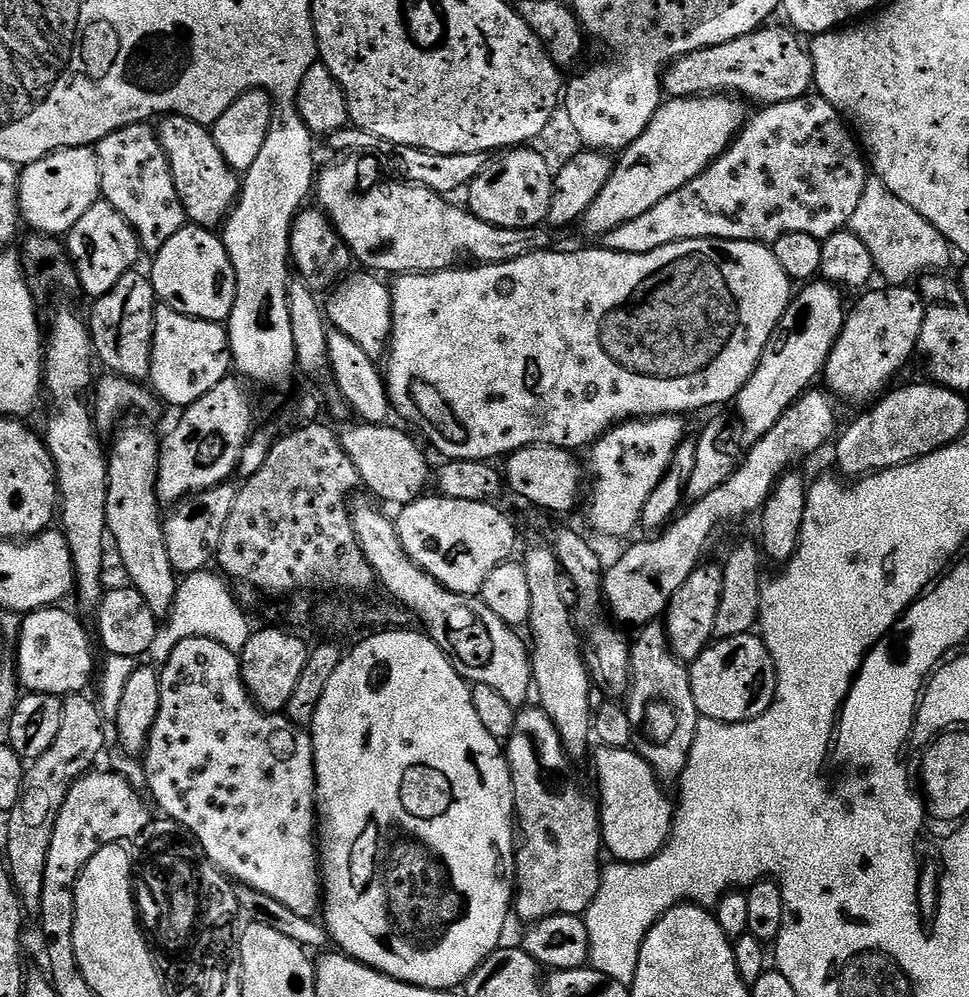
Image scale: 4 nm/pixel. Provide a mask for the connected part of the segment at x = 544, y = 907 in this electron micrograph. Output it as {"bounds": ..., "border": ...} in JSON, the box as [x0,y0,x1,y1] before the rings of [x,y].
{"bounds":[506,706,602,926],"border":[[[528,706],[517,715],[514,730],[506,741],[506,755],[508,769],[512,771],[512,793],[516,799],[514,816],[518,821],[519,835],[520,832],[524,835],[524,841],[519,841],[516,853],[515,919],[517,916],[525,920],[525,925],[531,926],[551,916],[583,917],[598,894],[602,871],[602,864],[599,864],[602,843],[597,801],[588,800],[587,794],[576,785],[572,777],[574,764],[568,749],[564,747],[559,730],[543,708]]]}

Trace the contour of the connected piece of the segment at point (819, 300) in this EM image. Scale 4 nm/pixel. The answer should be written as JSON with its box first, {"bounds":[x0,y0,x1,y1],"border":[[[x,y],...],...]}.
{"bounds":[734,282,846,442],"border":[[[808,282],[801,288],[804,289],[793,295],[786,314],[774,330],[760,365],[734,401],[734,407],[740,411],[740,424],[752,442],[762,439],[784,411],[815,385],[812,383],[823,373],[844,325],[846,304],[844,308],[841,289],[827,282]]]}

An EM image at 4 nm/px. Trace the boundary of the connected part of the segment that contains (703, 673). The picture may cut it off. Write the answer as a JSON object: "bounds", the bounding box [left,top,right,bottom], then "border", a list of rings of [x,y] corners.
{"bounds":[688,632,776,724],"border":[[[752,632],[734,638],[716,640],[709,644],[708,649],[699,658],[691,661],[688,677],[690,678],[690,690],[694,694],[694,706],[705,720],[723,724],[741,724],[766,714],[766,710],[776,697],[776,664],[763,639]]]}

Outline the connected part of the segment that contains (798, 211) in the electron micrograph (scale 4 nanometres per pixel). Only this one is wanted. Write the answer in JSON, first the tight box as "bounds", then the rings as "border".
{"bounds":[602,94,870,254],"border":[[[809,94],[781,104],[770,104],[759,109],[756,117],[749,119],[744,127],[740,129],[739,136],[733,140],[732,145],[714,161],[711,166],[702,174],[698,174],[686,186],[682,186],[674,194],[662,198],[646,214],[610,230],[602,237],[603,247],[609,248],[611,252],[625,252],[626,254],[646,254],[658,246],[666,246],[670,242],[679,240],[753,240],[759,244],[773,245],[782,234],[810,234],[817,240],[824,241],[826,237],[833,236],[835,232],[843,232],[849,227],[854,210],[858,207],[858,202],[862,199],[862,192],[866,188],[870,175],[869,165],[866,163],[865,153],[858,143],[857,137],[850,131],[849,125],[830,102],[823,100],[818,94]]]}

